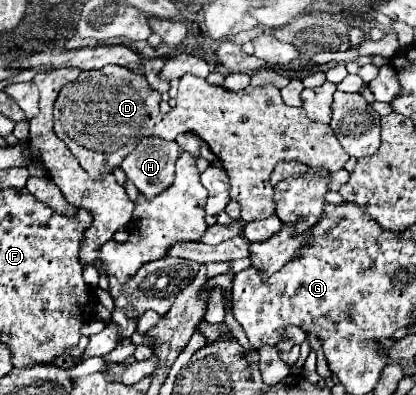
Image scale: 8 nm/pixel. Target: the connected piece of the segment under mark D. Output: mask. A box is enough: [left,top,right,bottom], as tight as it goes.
[54,66,348,222]

